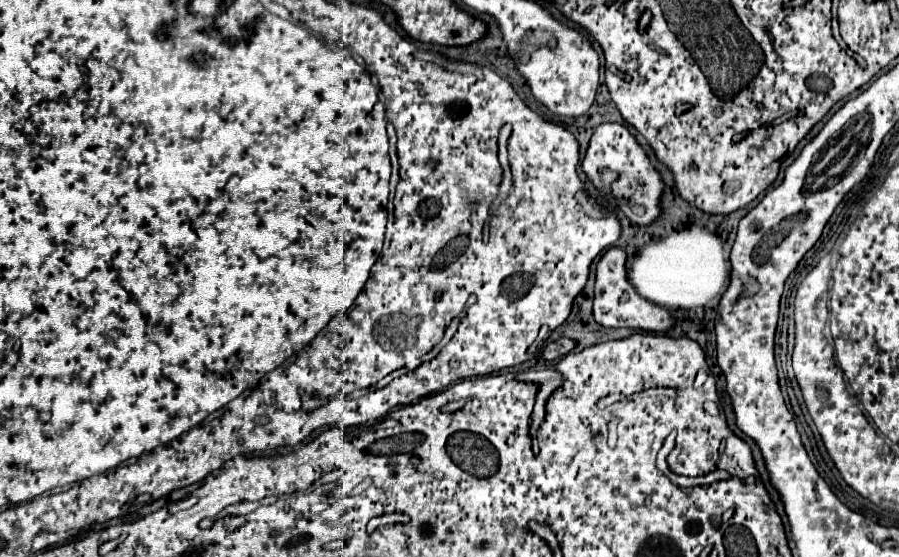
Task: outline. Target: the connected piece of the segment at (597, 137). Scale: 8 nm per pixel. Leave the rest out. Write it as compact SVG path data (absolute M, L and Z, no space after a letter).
M601 123L589 143L589 153L583 159L583 169L589 179L593 179L593 171L619 171L619 177L611 183L611 193L621 205L621 211L635 223L647 227L661 215L661 195L665 183L657 169L651 165L647 151L637 143L637 139L627 131L627 127L619 123Z

